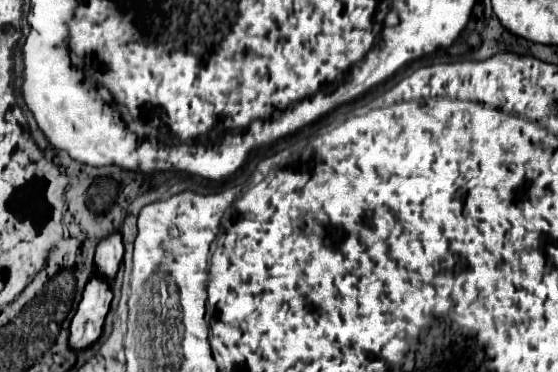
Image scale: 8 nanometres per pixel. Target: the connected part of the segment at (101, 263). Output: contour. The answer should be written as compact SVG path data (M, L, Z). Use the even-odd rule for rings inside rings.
M115 233L99 243L95 253L95 271L101 273L101 277L105 277L105 281L111 283L119 271L121 261L123 261L123 243L121 235Z

